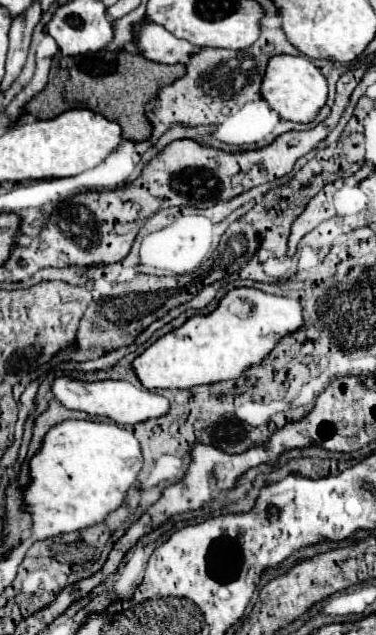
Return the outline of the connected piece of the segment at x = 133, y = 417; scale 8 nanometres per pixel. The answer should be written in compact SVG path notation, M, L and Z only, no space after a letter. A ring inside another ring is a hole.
M57 378L51 388L53 396L71 410L81 410L91 416L105 416L117 424L139 424L151 418L161 418L171 410L171 404L165 396L145 390L145 388L135 388L131 382L121 382L121 380L105 380L105 382L81 382L73 378Z

